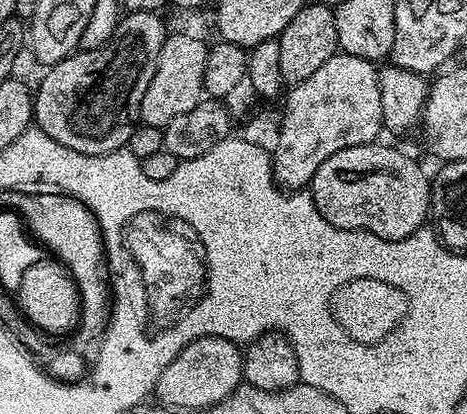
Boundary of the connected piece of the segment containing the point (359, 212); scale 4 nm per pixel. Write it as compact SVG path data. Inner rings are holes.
M380 145L342 148L342 152L334 152L330 160L322 160L310 183L312 202L318 212L338 228L365 230L386 240L402 240L425 225L424 217L429 217L432 205L432 184L429 175L424 175L423 168L410 155L392 146Z

